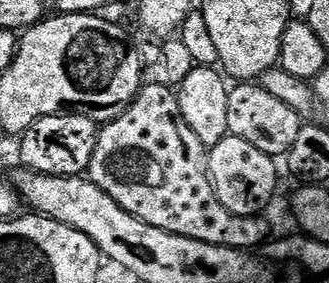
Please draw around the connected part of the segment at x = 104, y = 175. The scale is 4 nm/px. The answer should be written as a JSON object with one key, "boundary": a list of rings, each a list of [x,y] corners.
{"boundary":[[[162,81],[150,82],[131,99],[126,109],[116,113],[119,115],[104,130],[102,127],[96,133],[95,151],[86,169],[91,182],[97,184],[97,188],[105,191],[117,204],[121,204],[125,212],[145,220],[145,224],[153,224],[153,228],[161,228],[177,236],[189,236],[193,240],[205,240],[207,244],[254,251],[255,246],[261,245],[269,237],[267,219],[263,216],[237,216],[229,212],[221,200],[217,200],[217,192],[207,173],[208,147],[204,146],[197,132],[185,124],[178,93]]]}

